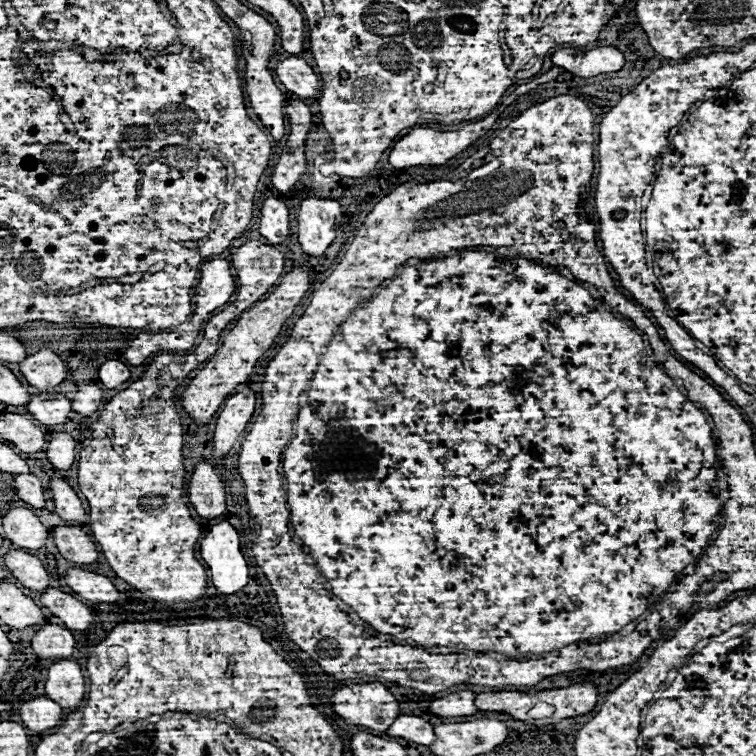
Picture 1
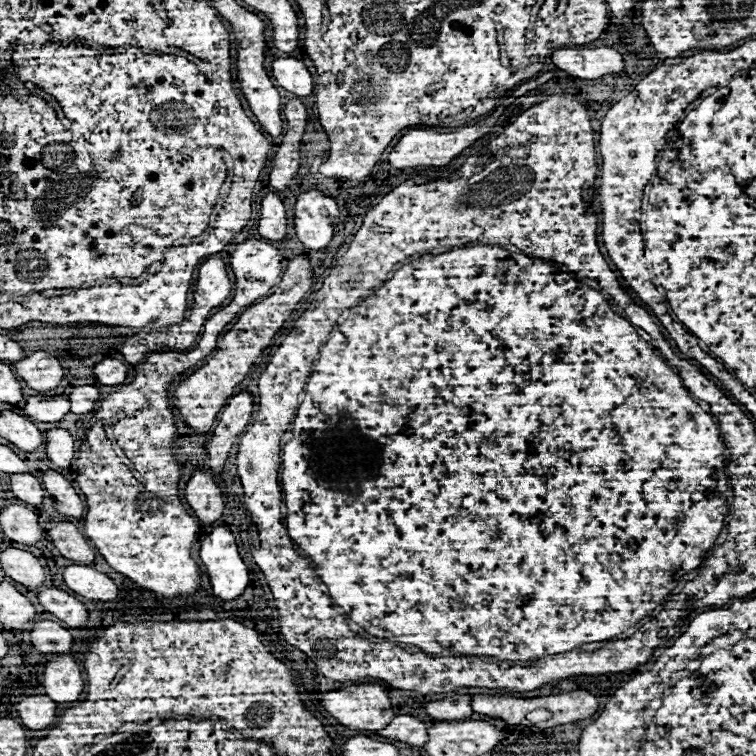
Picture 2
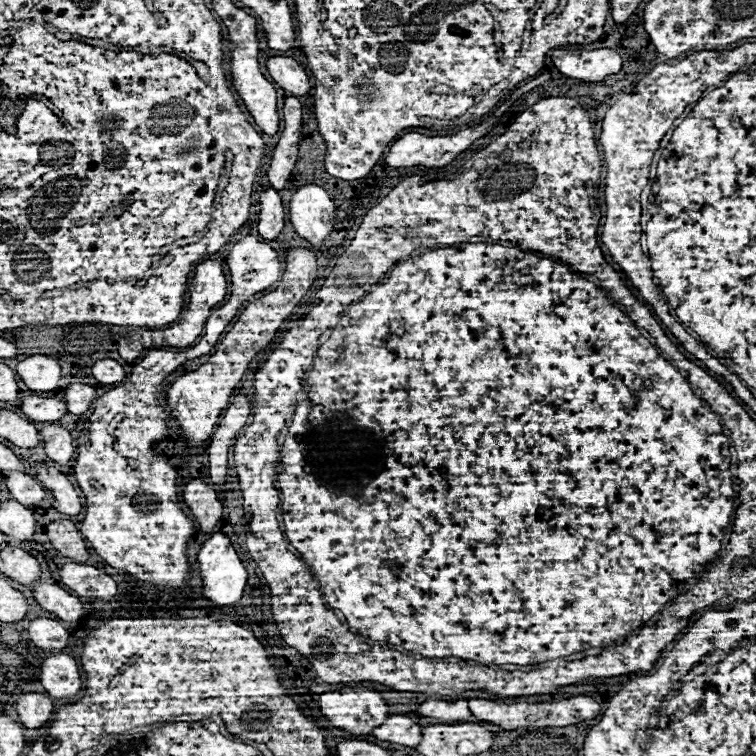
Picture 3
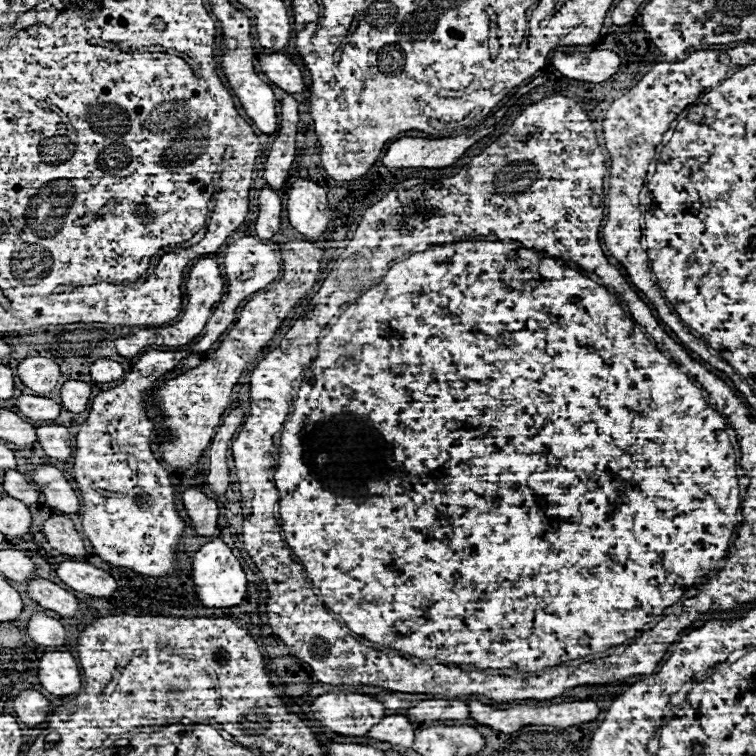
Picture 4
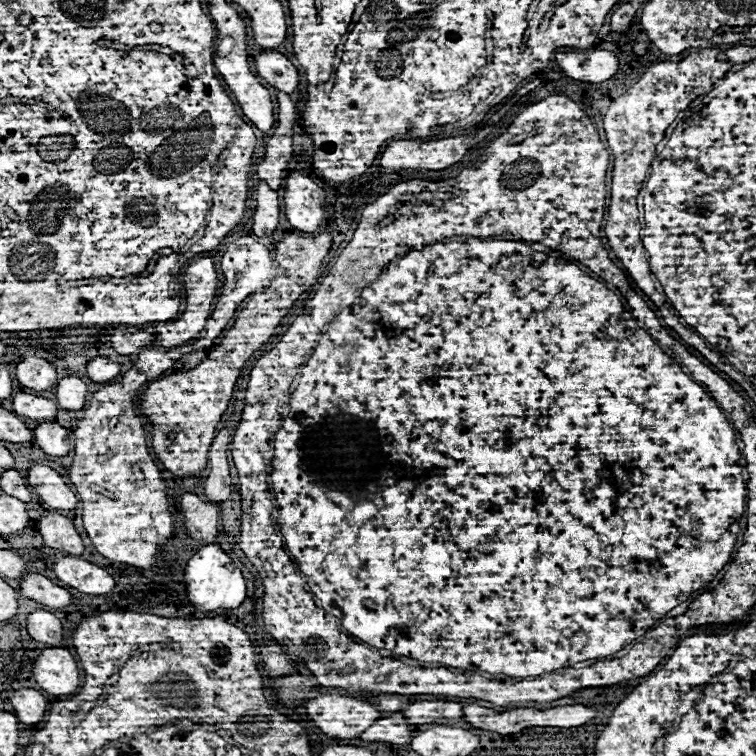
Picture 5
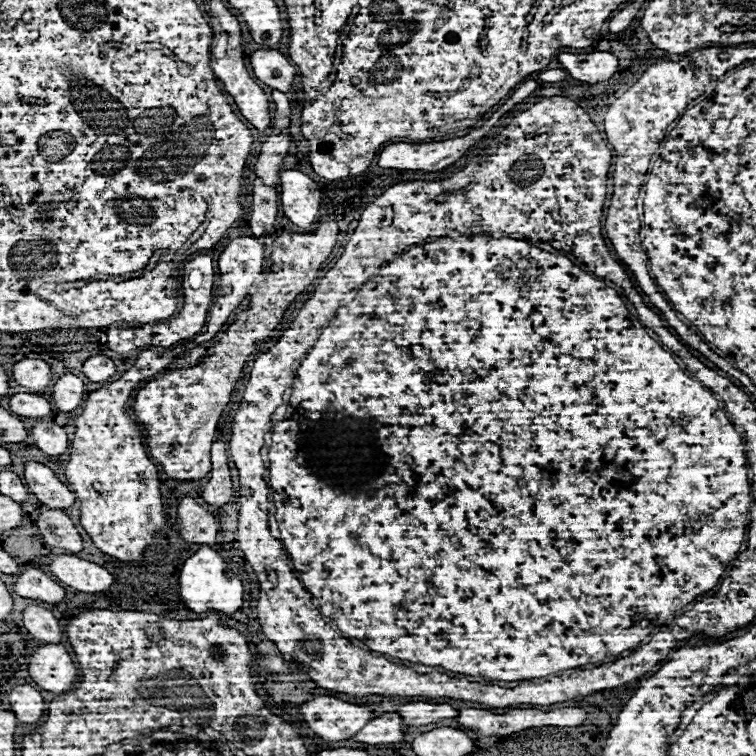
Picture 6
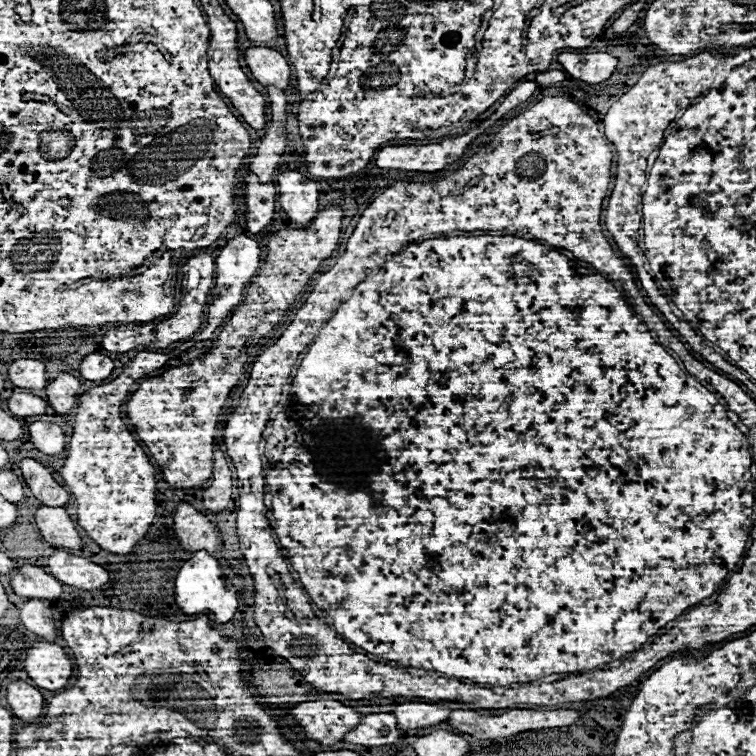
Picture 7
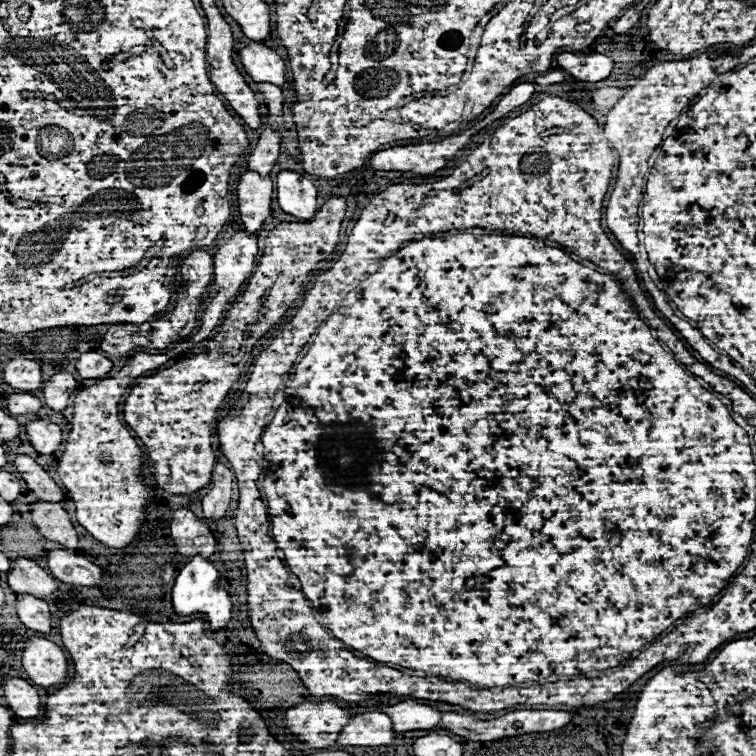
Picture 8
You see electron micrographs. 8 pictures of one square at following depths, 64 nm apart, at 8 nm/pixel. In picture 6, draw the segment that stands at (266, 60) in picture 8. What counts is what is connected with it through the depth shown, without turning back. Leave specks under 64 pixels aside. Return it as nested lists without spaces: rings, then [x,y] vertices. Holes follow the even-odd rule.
[[[256,50],[250,54],[254,76],[270,88],[288,92],[292,88],[296,68],[278,50]]]

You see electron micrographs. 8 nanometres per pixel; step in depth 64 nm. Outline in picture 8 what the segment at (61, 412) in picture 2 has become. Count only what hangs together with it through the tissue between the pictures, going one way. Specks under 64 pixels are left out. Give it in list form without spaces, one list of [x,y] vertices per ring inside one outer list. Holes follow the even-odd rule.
[[[18,392],[10,394],[6,400],[6,408],[12,416],[22,416],[22,414],[36,414],[42,408],[42,400],[36,398],[34,394],[28,392]]]

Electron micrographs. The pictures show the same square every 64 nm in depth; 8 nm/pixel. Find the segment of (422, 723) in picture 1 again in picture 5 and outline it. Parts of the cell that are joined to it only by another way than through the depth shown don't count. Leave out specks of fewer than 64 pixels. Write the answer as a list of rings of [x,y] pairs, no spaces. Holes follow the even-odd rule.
[[[394,712],[386,718],[378,718],[370,728],[366,728],[360,736],[366,742],[388,742],[388,744],[408,744],[410,742],[410,726],[400,712]]]

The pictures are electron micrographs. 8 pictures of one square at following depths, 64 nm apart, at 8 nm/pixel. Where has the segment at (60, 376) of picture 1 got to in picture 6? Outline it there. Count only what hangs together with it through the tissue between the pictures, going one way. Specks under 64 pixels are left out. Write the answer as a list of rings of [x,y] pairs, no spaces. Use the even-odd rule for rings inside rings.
[[[24,358],[12,366],[12,380],[26,388],[46,388],[52,380],[52,372],[44,360]]]

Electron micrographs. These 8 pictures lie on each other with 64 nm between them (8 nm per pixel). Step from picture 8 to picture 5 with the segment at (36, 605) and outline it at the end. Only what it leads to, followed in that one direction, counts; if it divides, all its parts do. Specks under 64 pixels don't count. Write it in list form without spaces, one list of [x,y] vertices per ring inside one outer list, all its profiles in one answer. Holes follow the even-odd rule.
[[[34,610],[28,614],[28,620],[26,620],[26,628],[28,628],[28,634],[46,644],[46,646],[60,646],[62,642],[62,624],[60,620],[52,614],[52,612],[46,612],[46,610]]]

